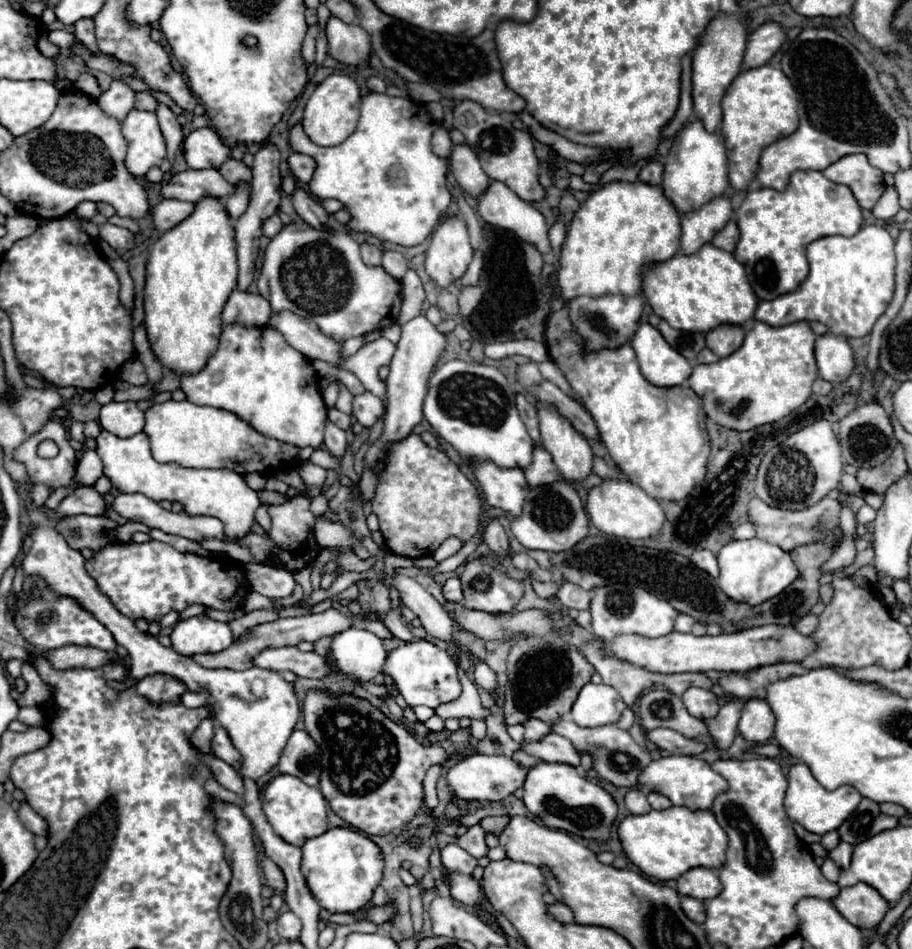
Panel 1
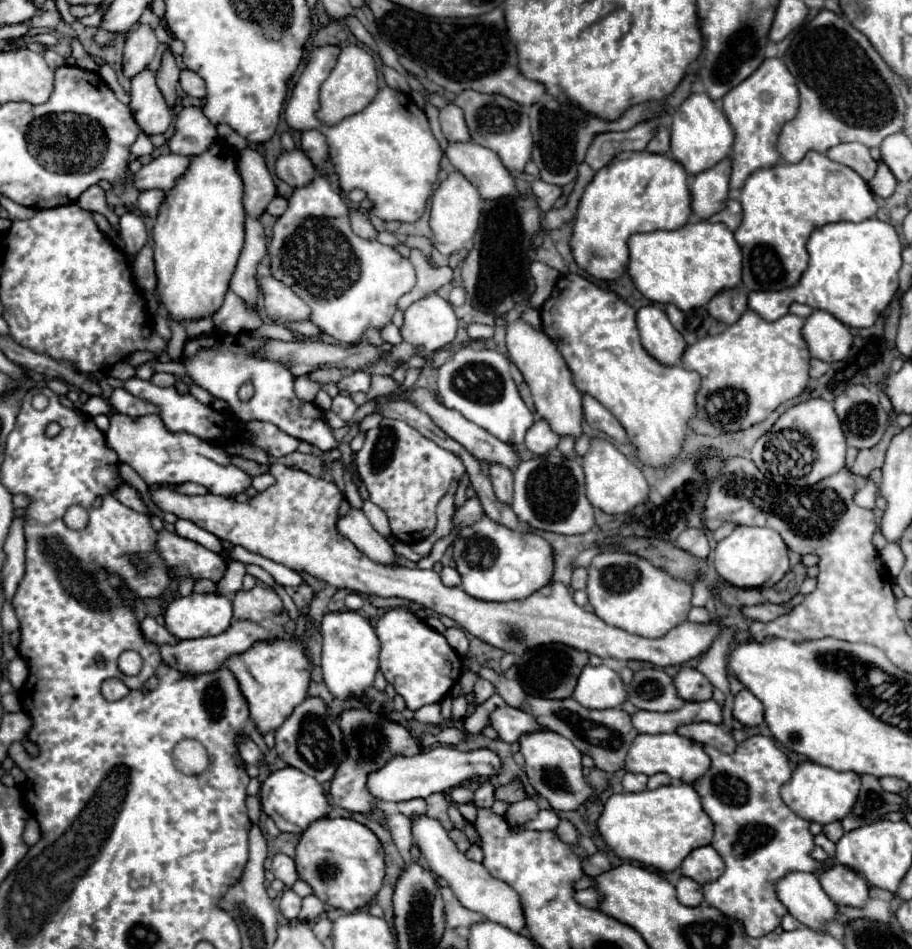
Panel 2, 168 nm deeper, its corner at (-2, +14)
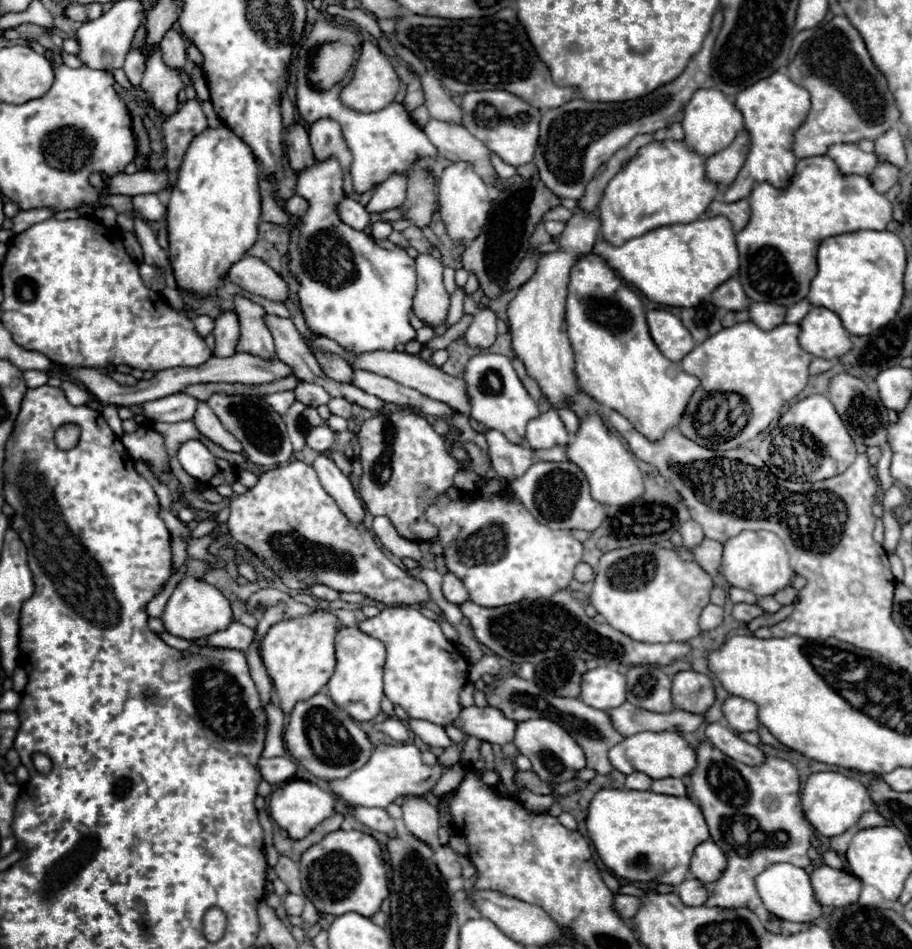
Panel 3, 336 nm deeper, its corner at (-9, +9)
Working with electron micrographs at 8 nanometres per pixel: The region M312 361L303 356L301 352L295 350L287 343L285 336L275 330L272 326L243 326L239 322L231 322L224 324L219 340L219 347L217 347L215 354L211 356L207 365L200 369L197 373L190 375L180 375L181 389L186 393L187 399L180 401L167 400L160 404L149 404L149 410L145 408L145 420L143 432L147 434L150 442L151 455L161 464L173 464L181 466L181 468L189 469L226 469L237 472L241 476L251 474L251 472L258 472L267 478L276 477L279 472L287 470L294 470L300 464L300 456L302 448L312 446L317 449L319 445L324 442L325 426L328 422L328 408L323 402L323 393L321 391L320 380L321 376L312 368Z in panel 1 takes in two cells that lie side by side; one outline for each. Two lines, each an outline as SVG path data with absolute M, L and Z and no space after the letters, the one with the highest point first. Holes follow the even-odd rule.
M239 322L224 324L215 354L197 373L180 375L181 389L193 404L222 408L234 412L257 432L299 449L312 446L317 449L324 442L328 408L323 402L321 376L312 368L312 361L287 343L285 336L272 326L243 326Z
M167 400L145 408L143 432L150 442L151 455L161 464L189 469L226 469L241 476L258 472L267 478L294 470L300 464L301 449L293 444L269 438L257 432L234 412L193 404L189 400Z

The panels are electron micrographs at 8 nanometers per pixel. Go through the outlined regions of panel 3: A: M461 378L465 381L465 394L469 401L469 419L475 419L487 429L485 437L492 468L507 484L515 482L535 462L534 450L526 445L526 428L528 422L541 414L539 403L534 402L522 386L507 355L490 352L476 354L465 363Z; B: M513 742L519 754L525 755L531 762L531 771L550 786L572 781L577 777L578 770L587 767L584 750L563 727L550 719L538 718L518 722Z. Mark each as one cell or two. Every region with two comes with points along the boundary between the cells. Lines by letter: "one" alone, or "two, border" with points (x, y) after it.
A: two, border (487, 430), (491, 428), (497, 429), (511, 442), (525, 445)
B: one

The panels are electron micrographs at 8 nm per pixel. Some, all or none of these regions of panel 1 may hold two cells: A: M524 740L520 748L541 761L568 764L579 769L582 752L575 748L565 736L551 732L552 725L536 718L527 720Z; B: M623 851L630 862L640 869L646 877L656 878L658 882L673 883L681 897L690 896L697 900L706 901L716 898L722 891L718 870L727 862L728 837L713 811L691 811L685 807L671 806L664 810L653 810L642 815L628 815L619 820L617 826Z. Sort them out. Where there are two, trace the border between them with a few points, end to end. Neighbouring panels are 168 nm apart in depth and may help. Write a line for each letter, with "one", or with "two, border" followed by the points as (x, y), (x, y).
A: two, border (551, 732), (547, 733), (539, 741), (530, 742), (523, 740)
B: two, border (717, 871), (710, 867), (691, 867), (679, 875), (673, 882)

